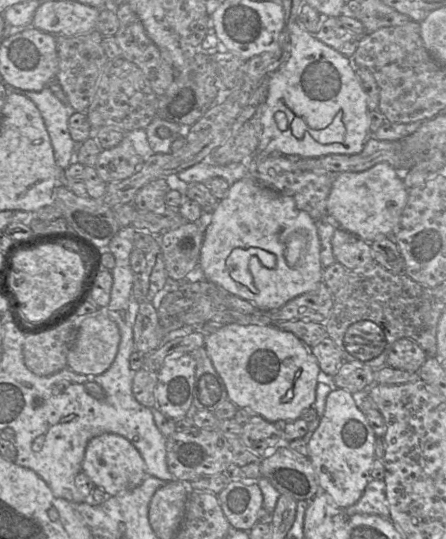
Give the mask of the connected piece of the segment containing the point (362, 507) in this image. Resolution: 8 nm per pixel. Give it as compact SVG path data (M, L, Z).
M370 479L356 504L344 510L347 515L371 514L391 520L384 481Z

